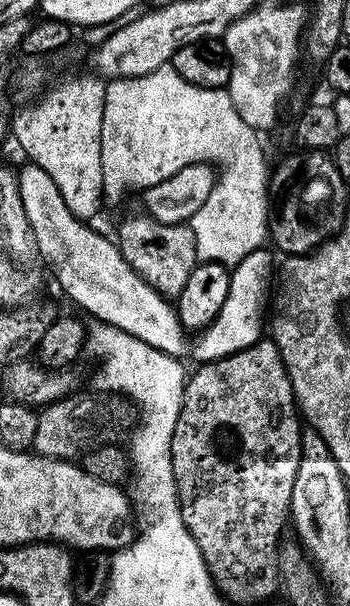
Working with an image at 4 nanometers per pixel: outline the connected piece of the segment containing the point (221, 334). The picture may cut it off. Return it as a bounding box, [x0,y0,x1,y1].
[192,246,274,364]

